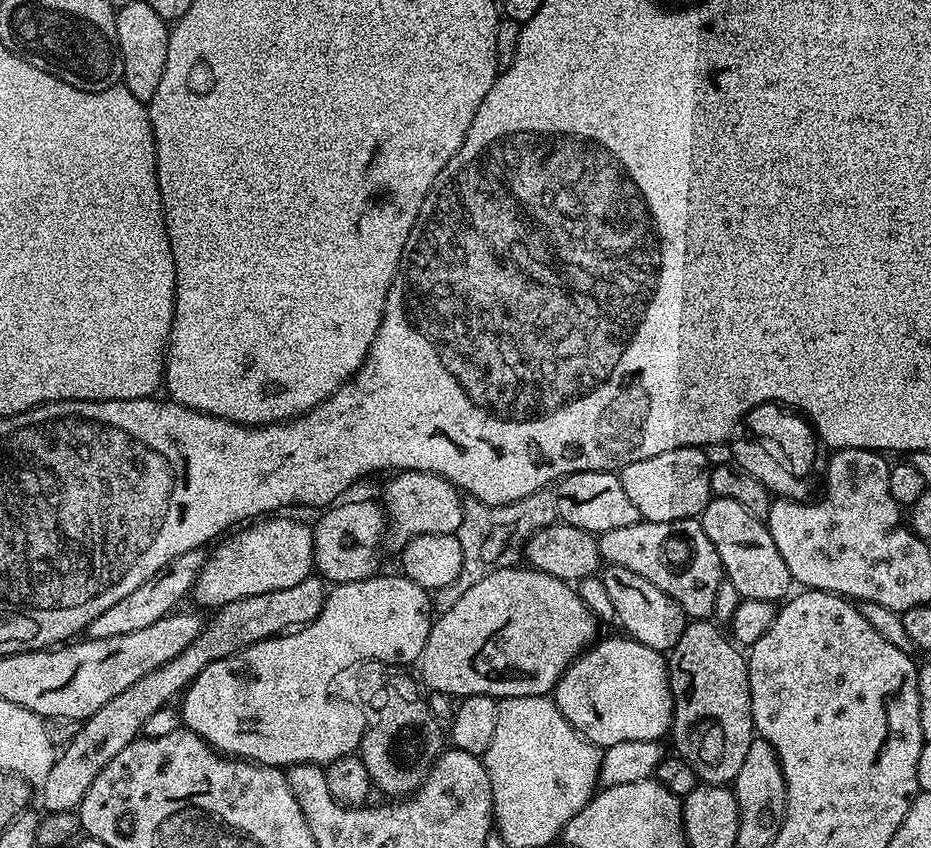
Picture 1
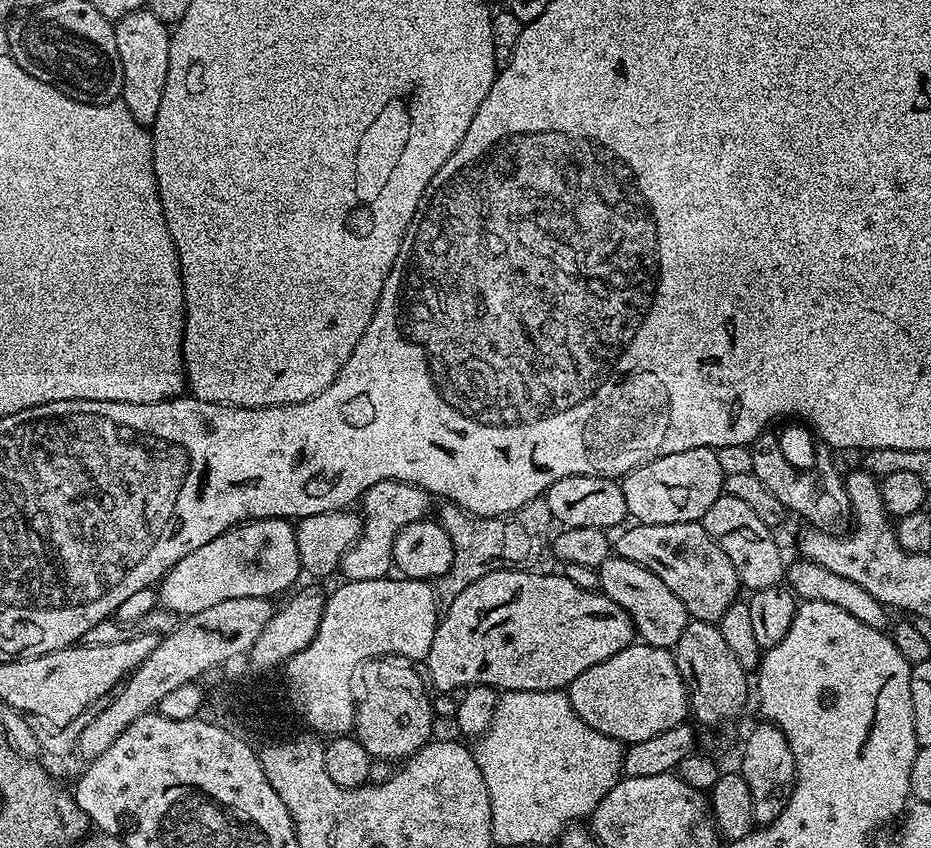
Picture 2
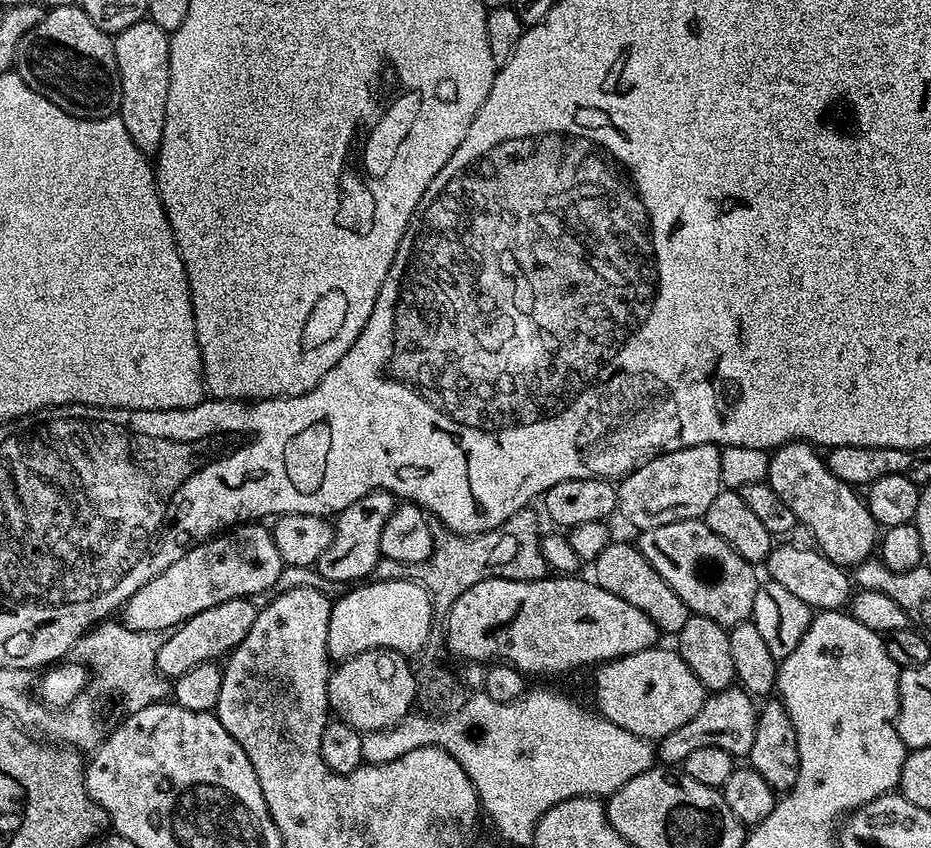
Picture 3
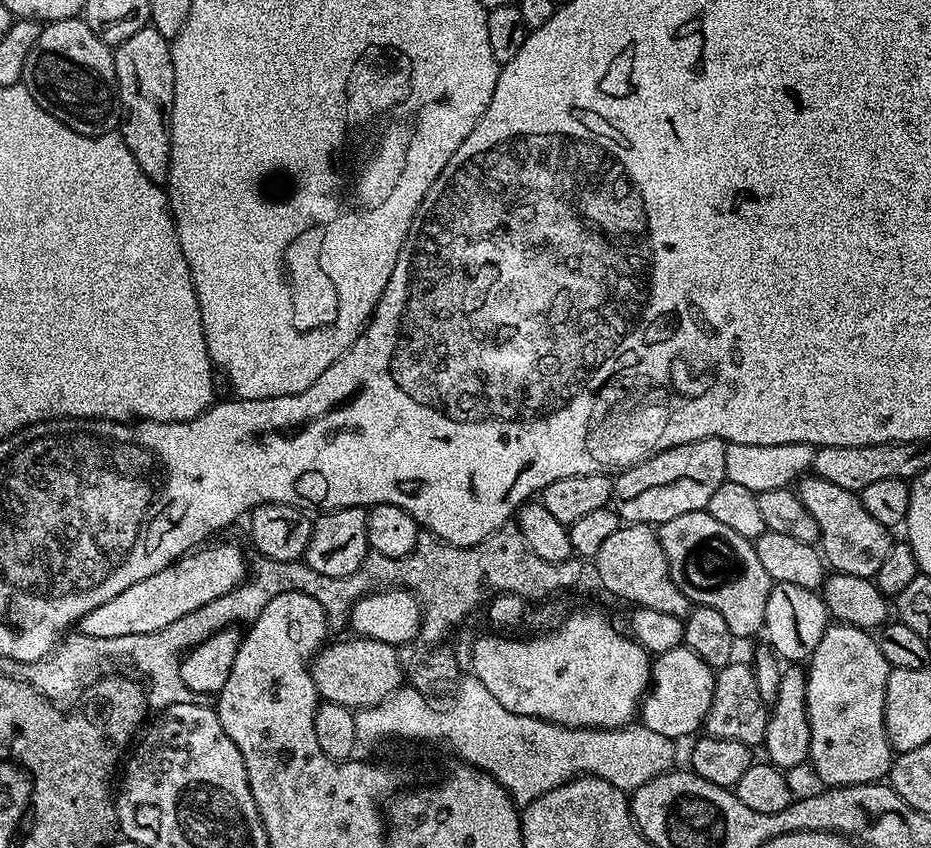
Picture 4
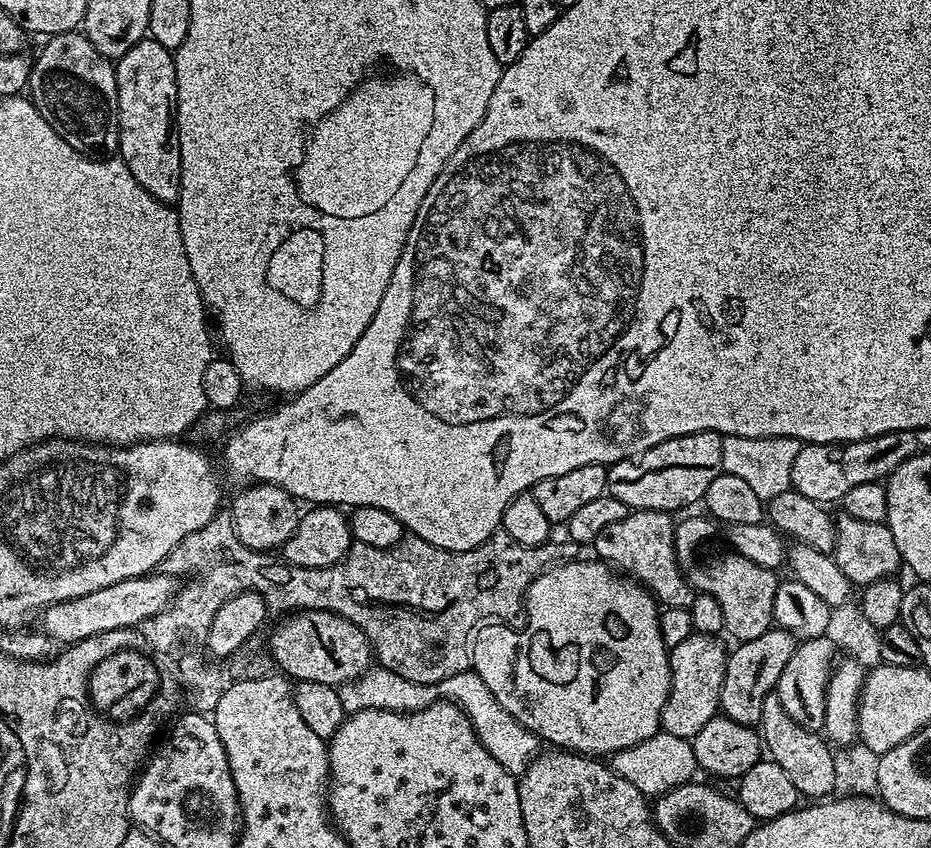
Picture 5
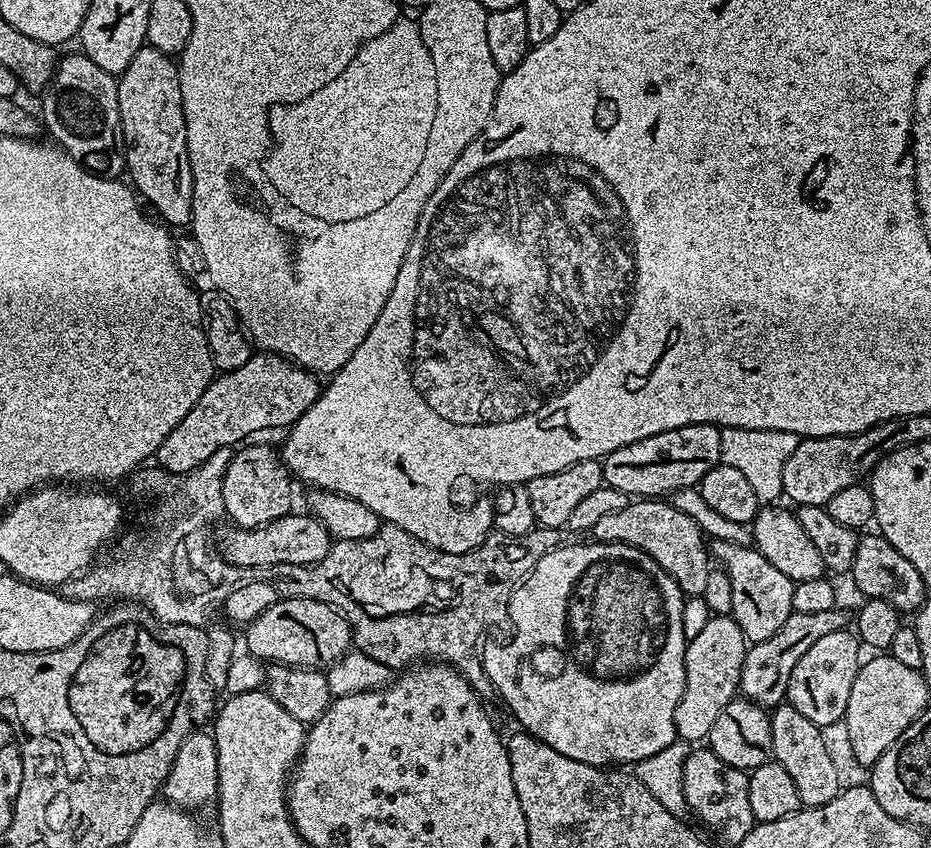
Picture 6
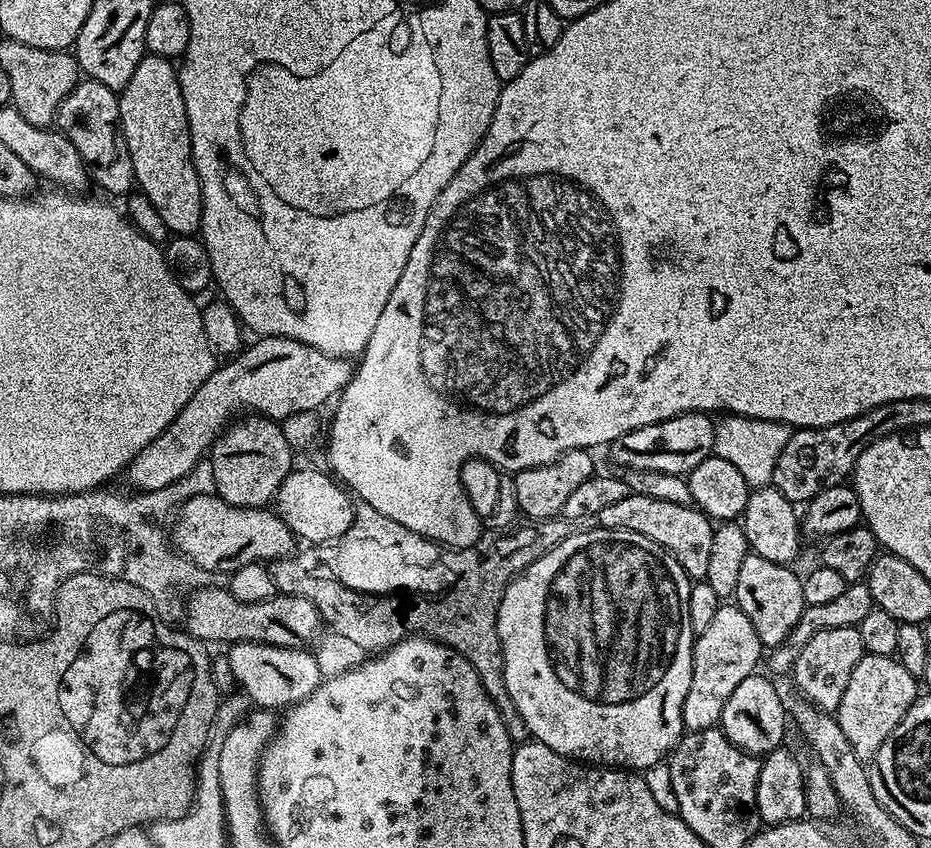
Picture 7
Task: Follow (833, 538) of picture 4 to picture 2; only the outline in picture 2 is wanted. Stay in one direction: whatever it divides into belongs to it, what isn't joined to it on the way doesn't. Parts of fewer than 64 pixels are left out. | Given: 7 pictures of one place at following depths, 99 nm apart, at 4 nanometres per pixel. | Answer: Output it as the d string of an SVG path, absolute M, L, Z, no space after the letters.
M771 431L761 432L760 437L752 441L752 472L786 506L789 513L801 516L811 527L819 528L822 532L844 534L849 531L853 523L852 503L846 494L846 486L842 479L842 472L832 465L832 460L824 450L817 451L816 464L808 469L796 469L786 462L786 457L780 449L780 441Z

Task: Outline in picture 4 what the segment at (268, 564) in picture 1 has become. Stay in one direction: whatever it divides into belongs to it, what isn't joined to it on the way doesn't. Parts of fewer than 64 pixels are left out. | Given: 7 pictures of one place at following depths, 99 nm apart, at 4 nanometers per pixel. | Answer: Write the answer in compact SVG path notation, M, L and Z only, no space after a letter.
M212 544L197 547L183 555L170 566L134 582L134 586L114 594L110 602L94 606L90 614L80 619L78 630L90 638L122 638L126 634L150 634L162 630L191 611L222 598L230 590L243 584L250 572L249 561L244 561L244 552L236 544Z

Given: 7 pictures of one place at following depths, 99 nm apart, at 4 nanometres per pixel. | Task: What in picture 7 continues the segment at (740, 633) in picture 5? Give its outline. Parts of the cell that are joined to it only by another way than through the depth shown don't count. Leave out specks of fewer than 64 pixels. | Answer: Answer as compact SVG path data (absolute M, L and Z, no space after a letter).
M749 554L746 562L742 562L742 571L738 574L734 603L742 610L742 614L746 614L746 618L750 618L761 645L768 650L777 648L786 634L794 630L806 607L802 598L802 579L799 575L795 576L792 570L789 565Z

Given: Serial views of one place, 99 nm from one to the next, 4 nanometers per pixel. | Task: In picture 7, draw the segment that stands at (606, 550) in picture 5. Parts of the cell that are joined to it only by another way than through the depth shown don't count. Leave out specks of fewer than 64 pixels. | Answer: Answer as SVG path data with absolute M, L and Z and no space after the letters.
M629 495L605 506L598 517L601 528L621 528L646 534L658 546L662 546L682 566L682 570L693 582L705 579L710 570L710 545L714 542L713 521L692 504L677 506L674 502L661 502L659 498Z

